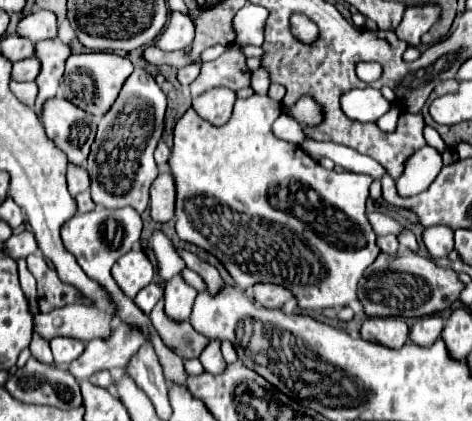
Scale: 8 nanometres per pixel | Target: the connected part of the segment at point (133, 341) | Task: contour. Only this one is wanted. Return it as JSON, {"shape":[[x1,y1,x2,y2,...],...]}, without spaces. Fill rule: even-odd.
{"shape":[[115,325,109,339,93,339,85,345,85,351,81,357,77,357,69,365,69,373,73,373,75,379,89,379,93,373,99,373,103,369,119,371,125,369,127,361,137,353,137,349,147,341,147,337,125,325]]}

